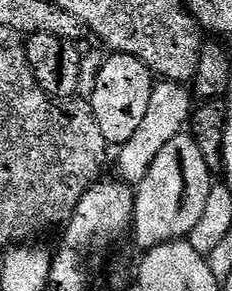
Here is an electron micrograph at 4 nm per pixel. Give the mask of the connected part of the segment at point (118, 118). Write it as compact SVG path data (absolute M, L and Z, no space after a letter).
M134 54L109 55L111 58L98 70L98 79L94 82L94 95L88 103L96 124L100 124L100 132L104 132L107 143L121 144L136 136L136 128L144 121L148 113L148 102L152 100L152 92L156 81L149 66Z

